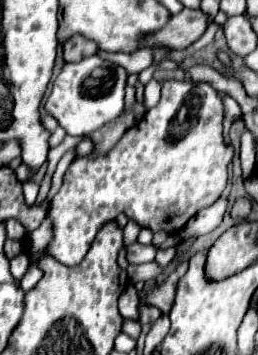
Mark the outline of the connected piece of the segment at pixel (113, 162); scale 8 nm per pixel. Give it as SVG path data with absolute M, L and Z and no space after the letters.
M194 80L164 82L158 106L148 110L136 126L126 130L122 140L106 156L78 156L68 166L62 188L52 198L48 210L48 216L54 220L54 240L48 252L62 264L78 264L86 256L100 226L108 220L114 220L120 212L124 212L130 220L136 220L140 226L150 228L152 232L178 232L200 208L214 204L226 188L226 168L232 160L234 150L232 146L224 144L222 124L224 102L212 84Z

